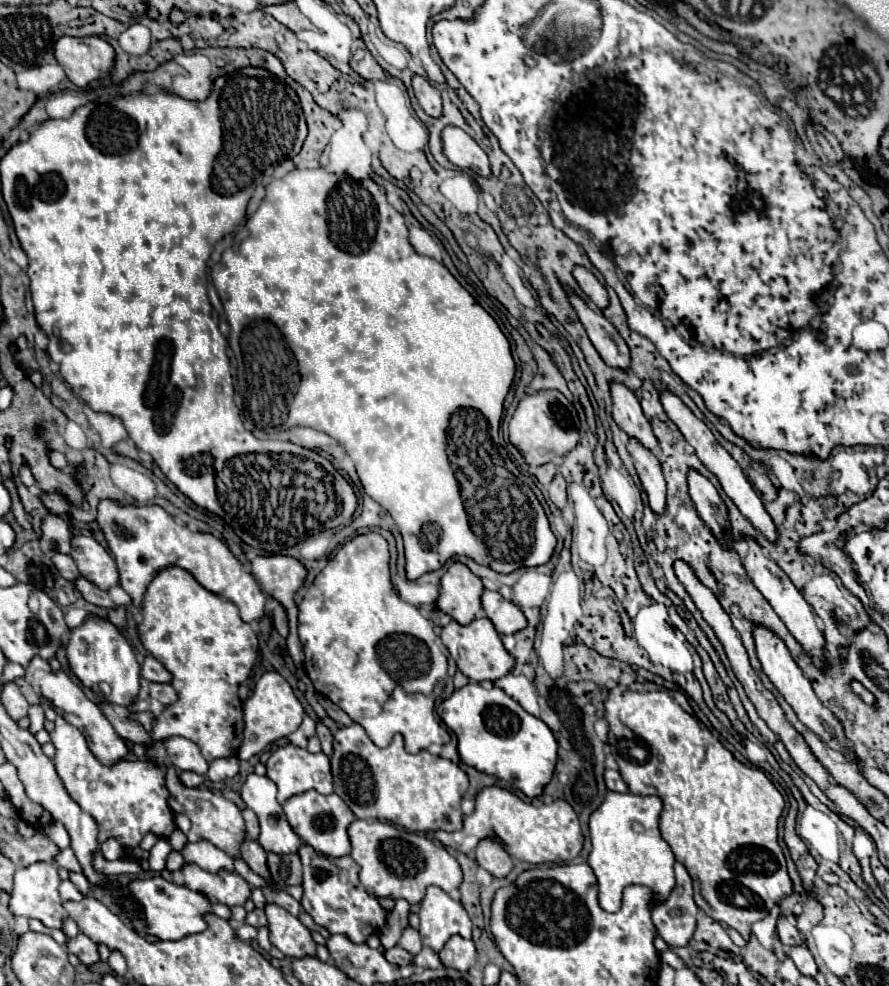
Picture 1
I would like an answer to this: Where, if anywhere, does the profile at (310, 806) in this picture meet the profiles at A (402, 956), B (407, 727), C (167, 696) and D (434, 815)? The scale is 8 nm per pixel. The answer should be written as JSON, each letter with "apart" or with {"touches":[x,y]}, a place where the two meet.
{"A":"apart","B":"apart","C":"apart","D":{"touches":[345,803]}}

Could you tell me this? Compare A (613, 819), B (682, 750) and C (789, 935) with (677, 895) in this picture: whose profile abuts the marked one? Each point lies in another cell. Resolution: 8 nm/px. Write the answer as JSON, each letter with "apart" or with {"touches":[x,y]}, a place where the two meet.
{"A":{"touches":[673,886]},"B":{"touches":[692,883]},"C":"apart"}

